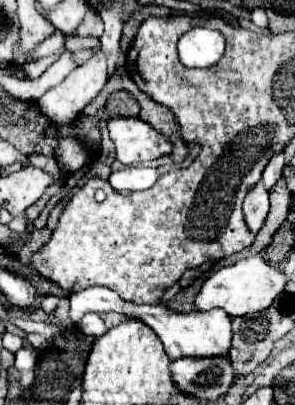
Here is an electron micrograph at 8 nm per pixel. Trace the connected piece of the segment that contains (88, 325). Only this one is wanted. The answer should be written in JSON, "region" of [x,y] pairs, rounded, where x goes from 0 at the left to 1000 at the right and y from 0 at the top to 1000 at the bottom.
{"region":[[[295,773],[295,778],[261,798],[261,807],[268,807],[288,827],[315,827],[315,832],[342,832],[342,827],[363,817],[349,788],[342,788],[336,778],[322,778],[322,773]]]}

